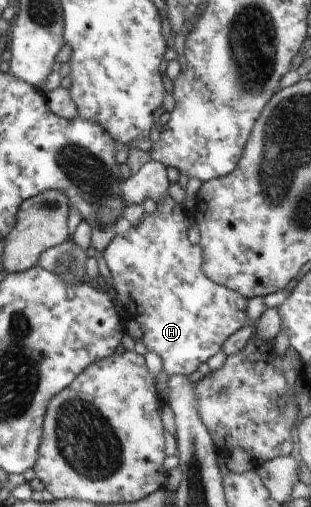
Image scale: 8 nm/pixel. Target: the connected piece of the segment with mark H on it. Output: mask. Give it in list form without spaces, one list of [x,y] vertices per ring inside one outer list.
[[[166,193],[153,213],[124,232],[116,233],[103,250],[109,275],[113,279],[113,293],[123,302],[128,317],[140,324],[143,343],[148,351],[162,358],[168,378],[172,375],[192,374],[210,356],[220,352],[224,341],[237,330],[248,325],[247,304],[250,299],[208,278],[203,271],[202,247],[187,234],[186,217],[182,203]]]

